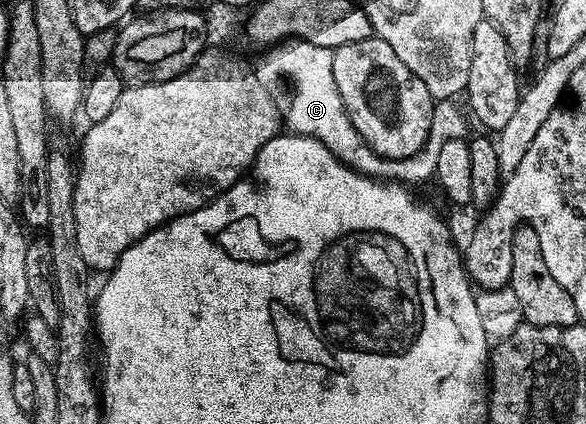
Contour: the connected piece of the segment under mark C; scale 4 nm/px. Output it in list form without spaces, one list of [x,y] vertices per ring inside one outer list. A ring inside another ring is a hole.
[[[285,41],[274,46],[265,59],[265,71],[269,75],[286,75],[293,82],[293,96],[289,99],[289,108],[284,108],[283,123],[292,134],[307,135],[317,139],[345,166],[360,175],[384,177],[400,184],[421,183],[424,179],[432,180],[437,173],[439,149],[452,139],[465,139],[465,119],[453,101],[437,101],[433,104],[433,120],[429,130],[429,140],[411,157],[406,159],[387,159],[372,151],[363,141],[345,111],[335,85],[333,72],[334,48],[311,45],[304,41]]]

